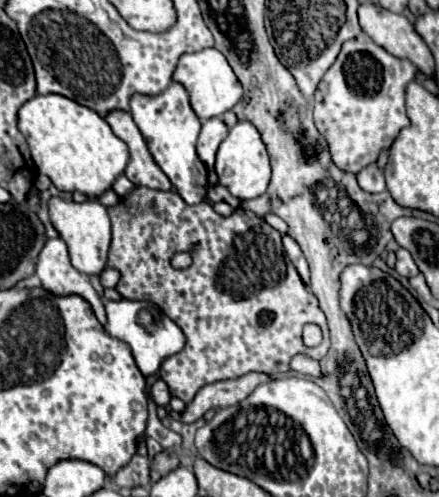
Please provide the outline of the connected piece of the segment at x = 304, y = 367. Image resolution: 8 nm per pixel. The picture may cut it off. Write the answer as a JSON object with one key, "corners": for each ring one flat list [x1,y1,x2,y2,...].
{"corners":[[297,354,293,360,291,360,291,370,299,372,299,374,307,374,307,376,321,376,321,370,319,370,319,362,309,358,307,354]]}

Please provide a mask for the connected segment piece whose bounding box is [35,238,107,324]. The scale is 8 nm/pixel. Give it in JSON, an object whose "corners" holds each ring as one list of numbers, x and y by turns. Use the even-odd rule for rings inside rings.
{"corners":[[49,238,47,240,47,244,43,246,43,250,37,258,35,274,39,276,41,286,45,290,49,290,53,294,59,294,59,296,77,294,77,296,85,298,93,306,93,312,95,312,97,320,101,324,107,322,105,308,103,308,103,302,101,302,99,294,89,284,89,278,73,268,73,264,69,262,67,246,61,238]]}

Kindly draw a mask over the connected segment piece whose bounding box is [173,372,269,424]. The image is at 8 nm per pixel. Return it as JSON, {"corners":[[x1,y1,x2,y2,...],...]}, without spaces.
{"corners":[[251,372,247,376,235,378,235,380,225,380,225,382,213,382,207,384,195,394,195,398,185,406,183,412,173,412,173,418,185,424,191,424,199,420,209,408,227,408,233,406,235,402,241,402,247,398,259,384,267,382,267,374]]}

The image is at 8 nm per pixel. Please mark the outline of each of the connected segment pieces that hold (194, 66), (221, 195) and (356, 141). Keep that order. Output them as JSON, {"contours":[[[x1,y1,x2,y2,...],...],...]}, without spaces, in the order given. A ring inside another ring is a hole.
{"contours":[[[205,48,205,50,193,52,193,54,183,54,175,68,173,82,179,82,185,86,191,108,199,120,221,116,223,112,231,110,241,100,241,94,243,94,243,88,241,88,237,76,233,74,231,66,223,58,223,54,215,48]],[[219,184,208,189,207,199,210,202,219,202,219,200,223,200,223,202,227,202,229,206,233,206,235,210,243,206,243,200,237,200,235,196,231,196,231,194]],[[353,38,343,44,337,60,325,72,315,92,315,124,329,144,333,162,341,170,357,174,361,168,375,162,379,158,379,152,383,148,389,148,399,130,409,124,409,118,405,114,405,88,415,78,415,74,417,68,409,60,389,54,371,40]]]}

